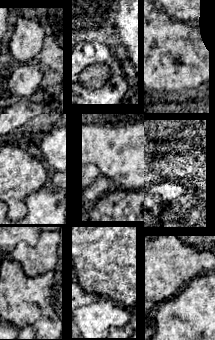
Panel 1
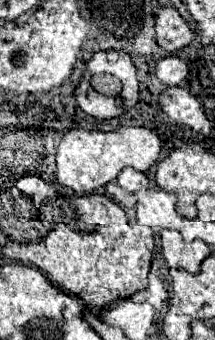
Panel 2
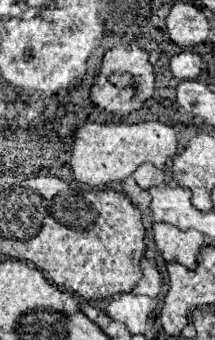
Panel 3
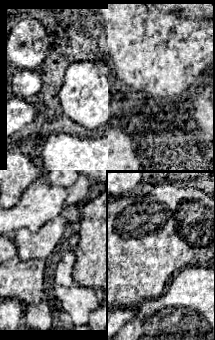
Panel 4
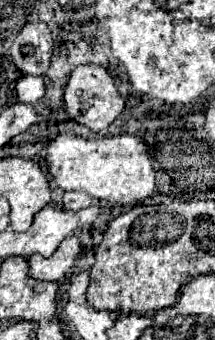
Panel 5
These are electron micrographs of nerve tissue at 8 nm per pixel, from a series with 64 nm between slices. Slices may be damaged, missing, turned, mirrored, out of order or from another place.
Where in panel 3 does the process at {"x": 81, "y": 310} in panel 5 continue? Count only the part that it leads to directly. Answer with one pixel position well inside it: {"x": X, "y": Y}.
{"x": 133, "y": 309}

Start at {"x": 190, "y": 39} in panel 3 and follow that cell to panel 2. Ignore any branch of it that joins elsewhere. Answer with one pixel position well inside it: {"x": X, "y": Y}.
{"x": 173, "y": 33}

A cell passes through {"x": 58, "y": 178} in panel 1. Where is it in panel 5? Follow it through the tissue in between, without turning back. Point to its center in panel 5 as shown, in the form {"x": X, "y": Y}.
{"x": 73, "y": 201}

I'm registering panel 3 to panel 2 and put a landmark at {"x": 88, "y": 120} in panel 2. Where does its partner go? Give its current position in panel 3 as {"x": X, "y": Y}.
{"x": 99, "y": 116}

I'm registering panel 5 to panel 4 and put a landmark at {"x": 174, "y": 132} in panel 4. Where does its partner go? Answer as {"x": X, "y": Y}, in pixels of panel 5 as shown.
{"x": 191, "y": 140}

